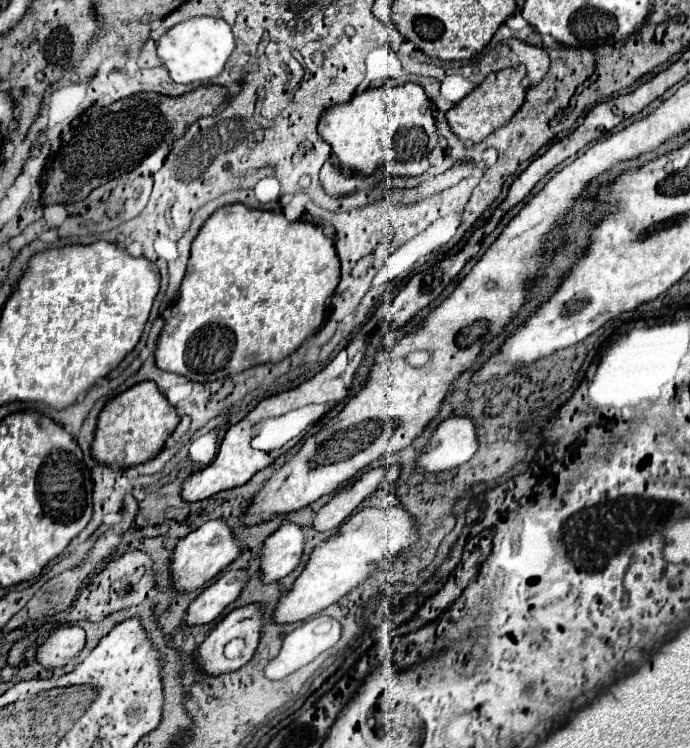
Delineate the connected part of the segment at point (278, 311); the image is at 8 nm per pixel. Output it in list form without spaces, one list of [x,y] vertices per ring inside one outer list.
[[[226,204],[218,208],[200,228],[196,238],[192,240],[192,256],[190,256],[190,266],[186,268],[186,276],[180,286],[180,296],[172,306],[172,314],[166,320],[158,344],[156,344],[156,366],[166,372],[182,374],[192,382],[212,382],[220,380],[226,376],[232,376],[236,372],[248,370],[256,364],[264,362],[280,362],[282,358],[290,356],[294,350],[302,346],[306,338],[316,334],[320,326],[324,324],[326,318],[326,308],[328,308],[328,298],[334,294],[336,286],[340,282],[340,260],[336,254],[336,248],[330,238],[324,236],[322,226],[310,224],[310,222],[290,222],[282,212],[270,212],[270,210],[254,210],[244,204]]]

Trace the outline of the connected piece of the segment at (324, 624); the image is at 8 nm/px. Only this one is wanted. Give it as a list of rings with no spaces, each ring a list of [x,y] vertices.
[[[318,616],[306,620],[302,626],[292,630],[272,662],[264,668],[264,676],[270,680],[282,680],[298,668],[312,662],[324,650],[330,650],[340,640],[340,624],[334,618]]]

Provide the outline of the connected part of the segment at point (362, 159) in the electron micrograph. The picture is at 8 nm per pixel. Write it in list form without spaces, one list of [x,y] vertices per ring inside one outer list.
[[[406,82],[400,86],[384,84],[380,88],[368,88],[360,94],[354,94],[344,104],[326,108],[318,122],[318,134],[332,146],[332,152],[338,156],[340,166],[360,174],[372,174],[378,166],[384,166],[390,174],[418,176],[430,168],[428,154],[438,142],[438,134],[434,126],[434,104],[424,94],[424,88],[414,82]]]

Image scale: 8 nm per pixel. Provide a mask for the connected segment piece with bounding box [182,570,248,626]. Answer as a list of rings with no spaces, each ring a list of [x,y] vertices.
[[[230,570],[222,574],[216,582],[212,582],[208,588],[202,590],[202,594],[198,594],[192,600],[182,618],[184,624],[202,626],[214,622],[220,616],[220,612],[240,596],[246,582],[248,582],[246,570]]]

